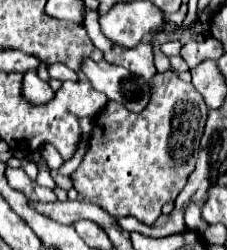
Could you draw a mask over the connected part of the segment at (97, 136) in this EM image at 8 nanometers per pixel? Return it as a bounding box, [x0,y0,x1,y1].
[73,72,209,226]

